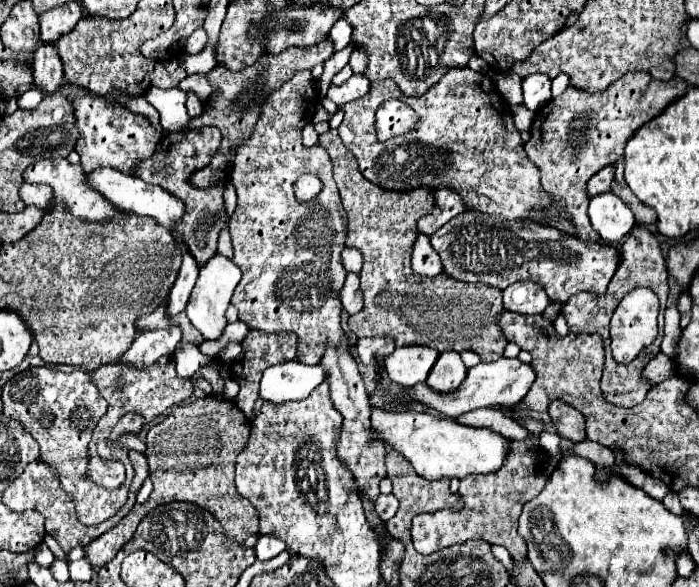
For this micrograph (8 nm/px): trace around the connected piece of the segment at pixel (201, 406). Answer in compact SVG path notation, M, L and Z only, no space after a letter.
M214 395L196 399L194 403L182 403L172 409L172 413L150 427L146 437L146 459L150 465L150 479L154 491L150 499L142 505L136 505L114 529L106 535L94 539L86 547L86 559L92 563L94 571L106 565L120 547L130 541L138 523L158 505L168 501L186 501L196 503L214 513L222 523L226 535L234 541L246 541L250 535L258 533L258 511L246 501L234 485L234 467L238 453L246 447L250 437L250 421L236 407L236 403L218 399Z

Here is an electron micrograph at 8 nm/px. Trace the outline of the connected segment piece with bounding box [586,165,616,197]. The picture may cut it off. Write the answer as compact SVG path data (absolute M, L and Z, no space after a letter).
M610 165L610 167L600 169L594 177L590 177L590 181L588 181L588 185L586 185L588 197L594 197L594 195L598 195L598 193L610 191L610 185L612 185L612 179L614 179L614 171L616 171L616 167Z

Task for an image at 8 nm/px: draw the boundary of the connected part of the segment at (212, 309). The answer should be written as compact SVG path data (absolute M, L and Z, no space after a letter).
M220 253L214 255L200 269L200 277L198 277L196 287L194 287L194 291L190 295L190 301L186 305L186 315L188 315L190 323L202 333L202 337L206 341L216 341L216 339L222 337L222 333L224 333L224 329L228 325L228 321L226 321L226 309L230 305L230 297L234 293L234 287L240 281L240 277L242 277L240 267L234 261L222 257Z

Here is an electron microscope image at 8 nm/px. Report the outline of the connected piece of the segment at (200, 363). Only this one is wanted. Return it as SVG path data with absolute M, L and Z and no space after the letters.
M180 341L174 351L176 373L178 377L184 377L184 379L190 379L206 365L214 365L214 361L216 361L214 357L208 357L200 351L200 345L190 343L190 341Z

